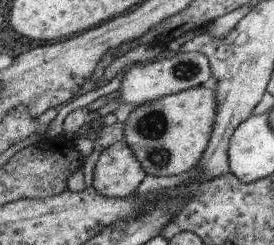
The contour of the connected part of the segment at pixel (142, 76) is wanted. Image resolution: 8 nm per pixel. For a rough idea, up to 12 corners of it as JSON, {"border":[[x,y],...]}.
{"border":[[196,51],[127,70],[116,91],[136,106],[200,87],[209,60]]}

